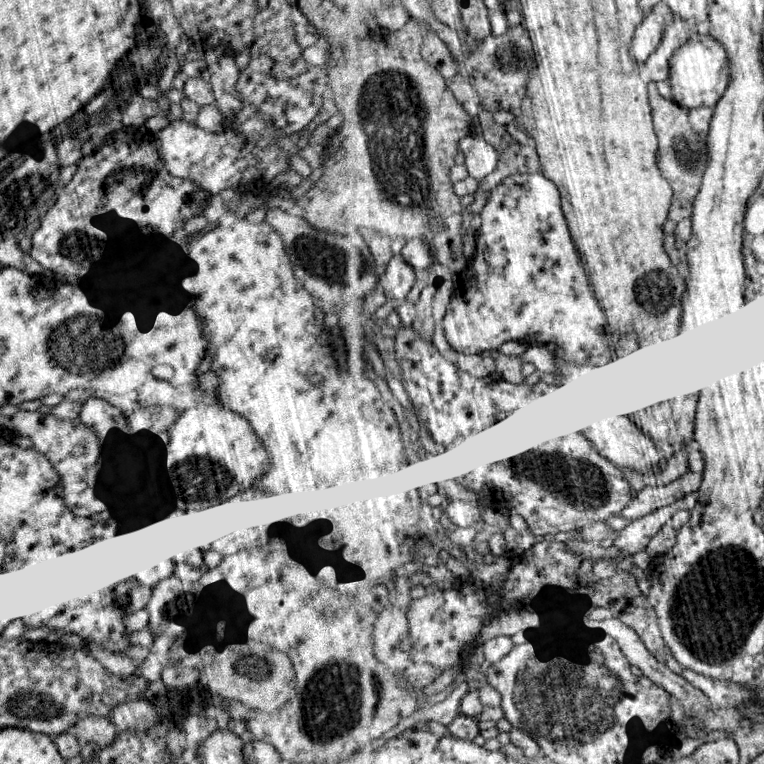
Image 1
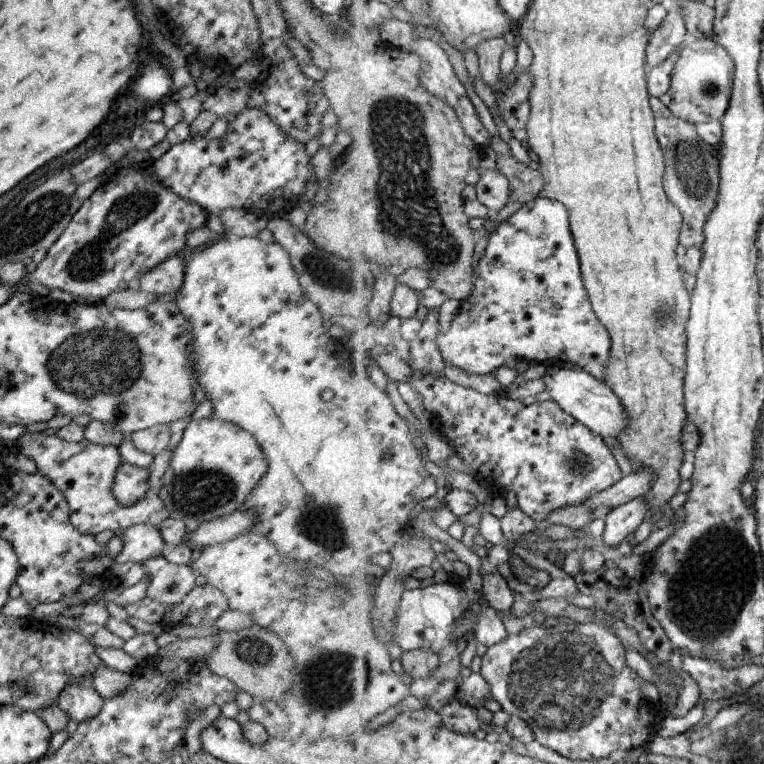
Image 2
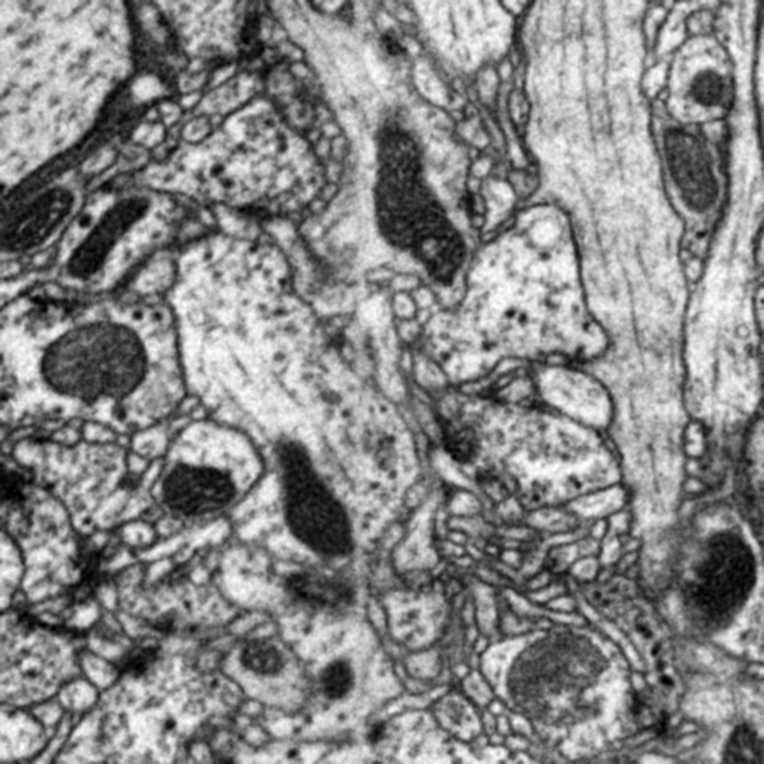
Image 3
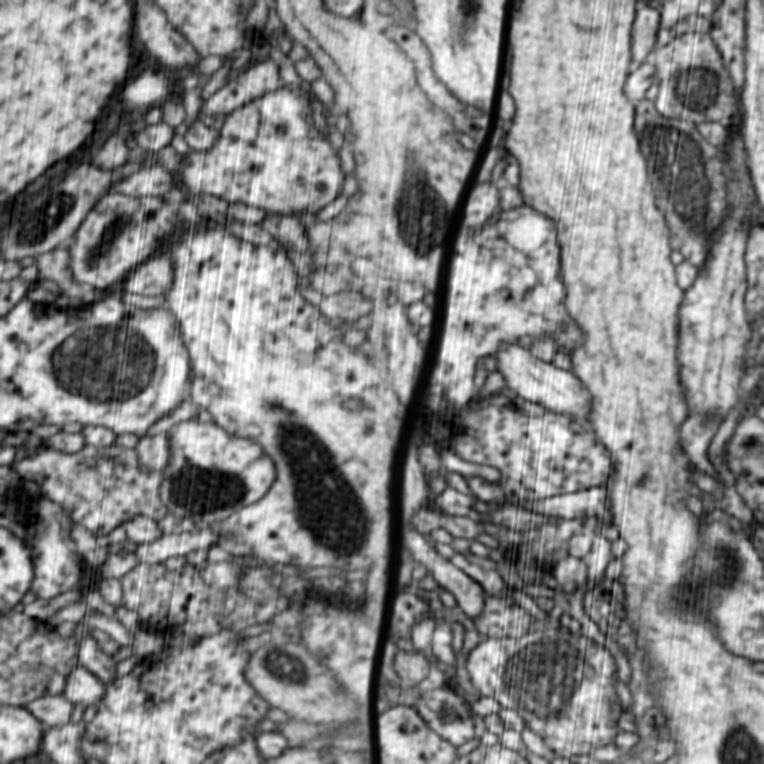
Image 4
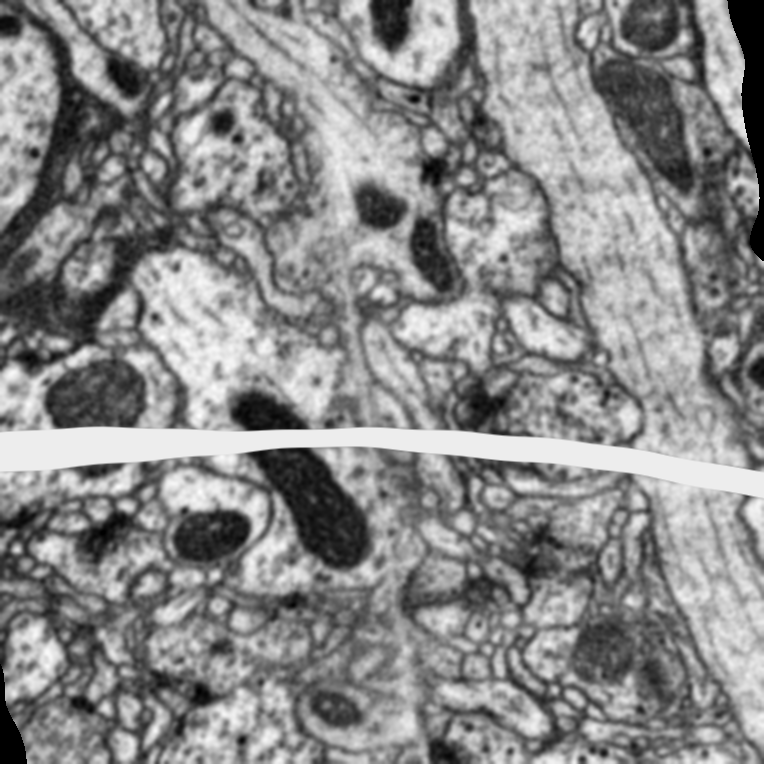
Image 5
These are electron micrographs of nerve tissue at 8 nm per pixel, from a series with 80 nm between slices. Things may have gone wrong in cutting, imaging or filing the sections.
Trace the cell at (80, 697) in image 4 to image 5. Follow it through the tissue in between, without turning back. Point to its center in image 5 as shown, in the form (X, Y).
(123, 746)

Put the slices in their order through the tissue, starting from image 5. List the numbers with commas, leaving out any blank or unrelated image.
5, 4, 3, 2, 1

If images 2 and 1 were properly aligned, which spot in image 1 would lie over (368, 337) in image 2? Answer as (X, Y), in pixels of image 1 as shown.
(362, 323)

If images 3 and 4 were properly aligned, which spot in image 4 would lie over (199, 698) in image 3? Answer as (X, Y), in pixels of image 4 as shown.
(210, 700)

